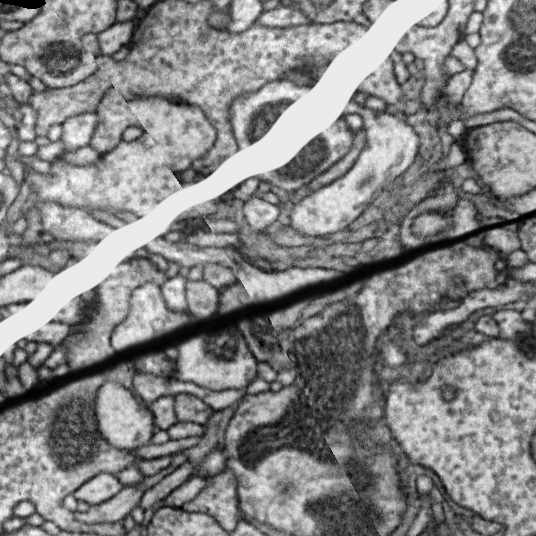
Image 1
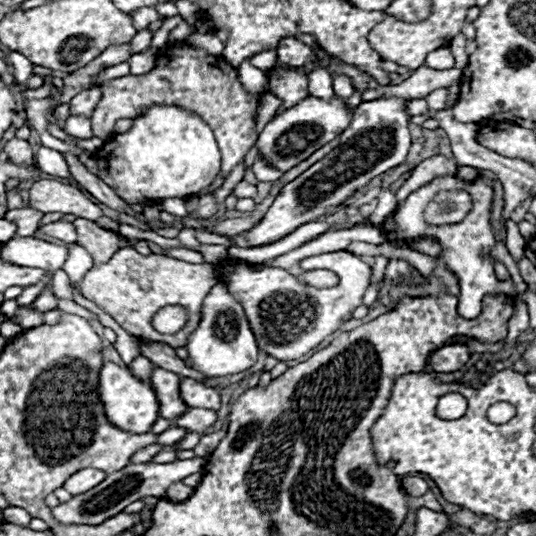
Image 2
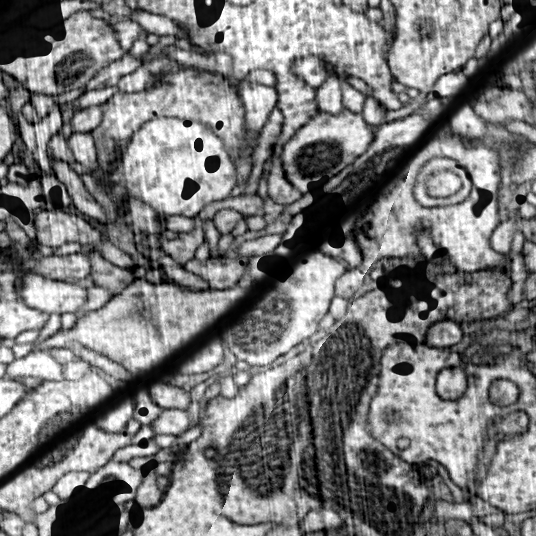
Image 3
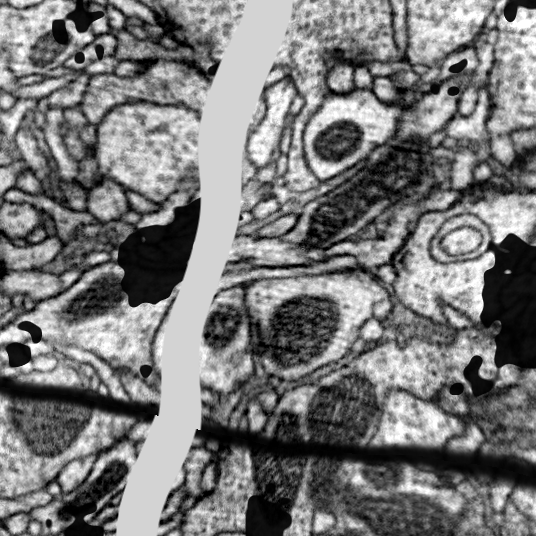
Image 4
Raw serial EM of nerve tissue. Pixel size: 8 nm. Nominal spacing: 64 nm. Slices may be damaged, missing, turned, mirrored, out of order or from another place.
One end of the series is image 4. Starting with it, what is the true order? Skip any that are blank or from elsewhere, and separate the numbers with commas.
4, 3, 2, 1

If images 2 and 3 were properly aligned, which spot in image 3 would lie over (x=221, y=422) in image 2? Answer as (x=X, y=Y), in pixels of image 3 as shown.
(x=189, y=422)

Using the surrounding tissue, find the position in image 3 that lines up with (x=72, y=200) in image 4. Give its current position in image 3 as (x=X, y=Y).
(x=107, y=213)

